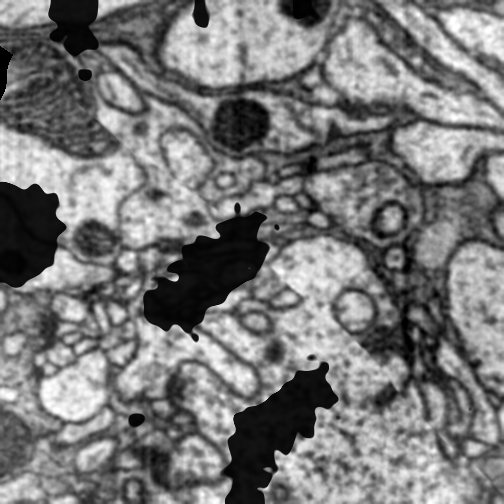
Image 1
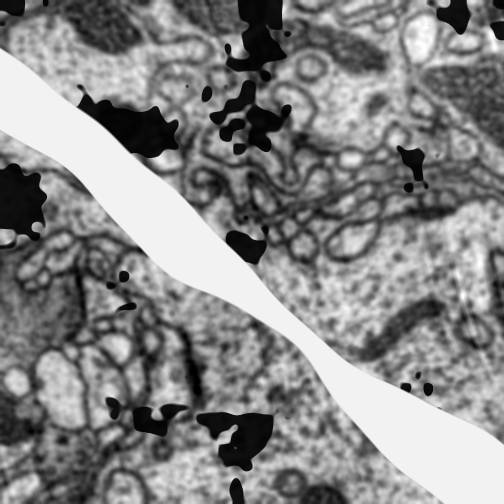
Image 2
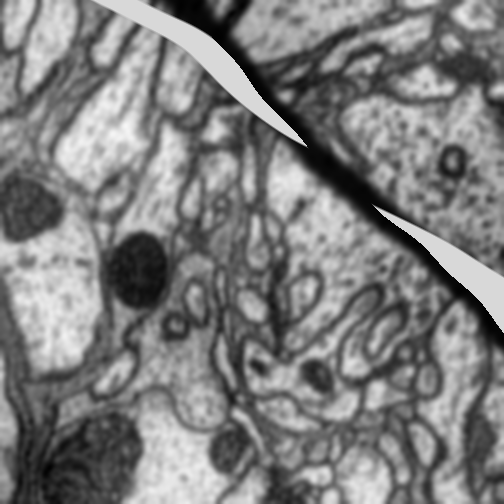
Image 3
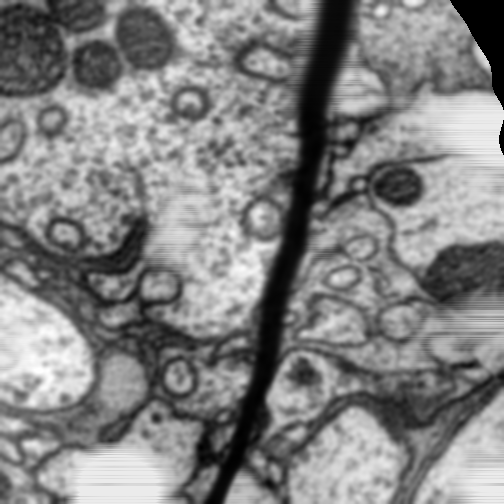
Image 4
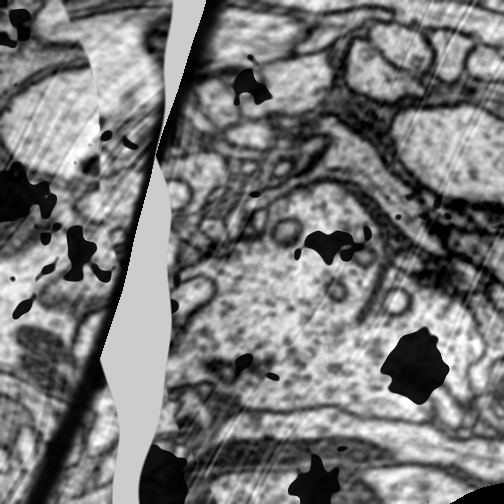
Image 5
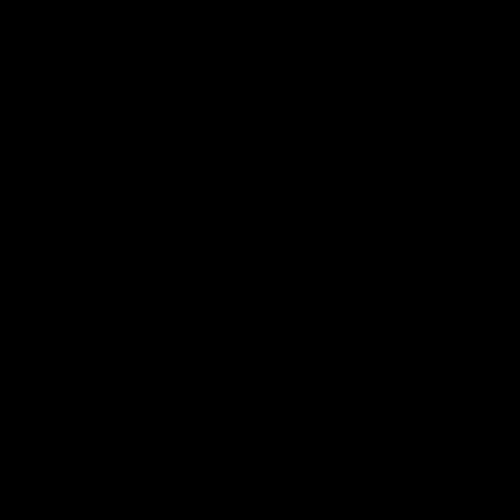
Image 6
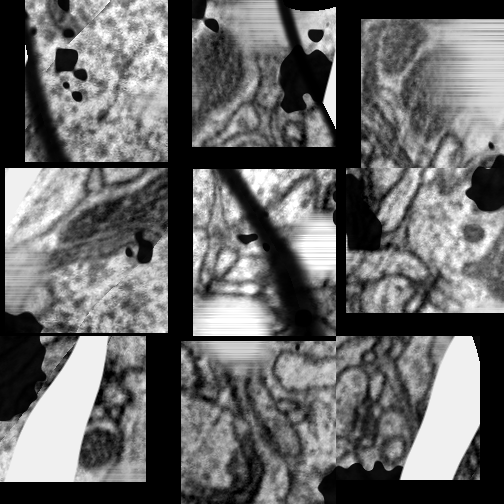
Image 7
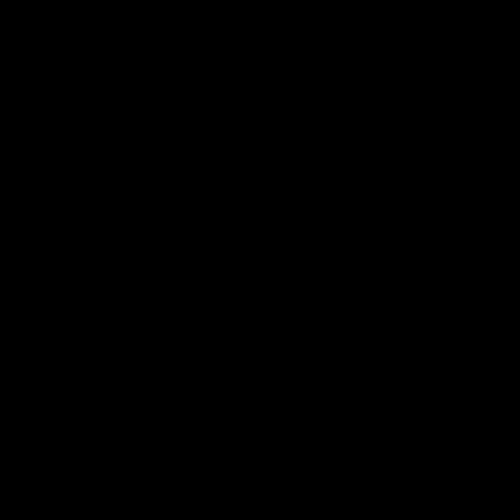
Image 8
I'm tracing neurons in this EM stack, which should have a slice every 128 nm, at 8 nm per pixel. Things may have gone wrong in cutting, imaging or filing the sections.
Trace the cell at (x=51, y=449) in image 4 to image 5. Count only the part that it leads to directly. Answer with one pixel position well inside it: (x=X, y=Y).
(x=450, y=50)

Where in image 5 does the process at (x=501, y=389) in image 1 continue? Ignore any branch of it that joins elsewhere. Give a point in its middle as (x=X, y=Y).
(x=464, y=154)

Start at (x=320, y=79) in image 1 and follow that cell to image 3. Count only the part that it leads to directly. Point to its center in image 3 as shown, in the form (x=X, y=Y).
(x=114, y=196)

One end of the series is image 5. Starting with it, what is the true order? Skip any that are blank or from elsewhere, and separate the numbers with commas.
5, 3, 1, 4, 7, 2

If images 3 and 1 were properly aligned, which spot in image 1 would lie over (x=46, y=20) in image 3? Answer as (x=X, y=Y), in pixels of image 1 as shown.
(x=470, y=18)

